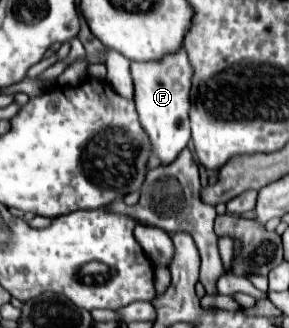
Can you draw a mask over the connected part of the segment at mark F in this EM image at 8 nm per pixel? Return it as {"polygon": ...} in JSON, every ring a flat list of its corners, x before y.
{"polygon":[[186,51,170,55,162,63,132,63,134,79,134,101,142,123,142,129,150,137,150,149,160,159,160,165,170,165,190,141,188,123,188,93,190,93,190,63]]}

